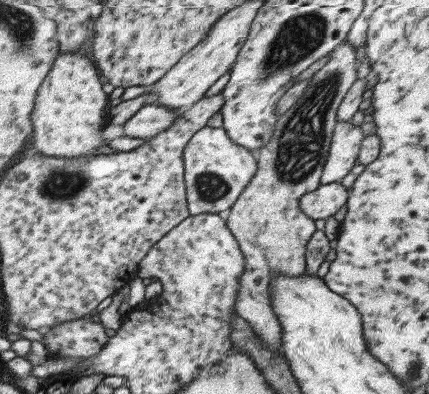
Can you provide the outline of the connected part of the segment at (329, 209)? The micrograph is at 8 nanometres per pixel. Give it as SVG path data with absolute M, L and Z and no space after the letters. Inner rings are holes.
M341 182L321 183L317 190L310 188L309 194L300 198L300 207L314 221L325 220L339 212L347 201L347 188Z

